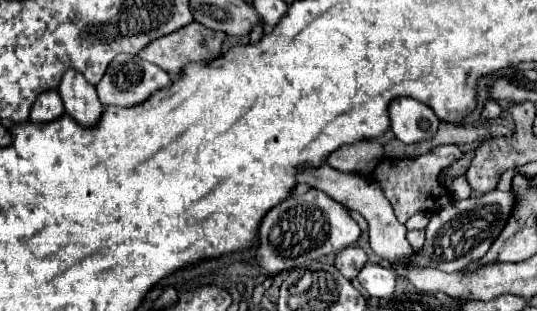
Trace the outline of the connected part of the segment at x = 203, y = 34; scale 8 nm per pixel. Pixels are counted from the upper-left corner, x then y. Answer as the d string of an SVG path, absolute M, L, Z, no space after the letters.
M190 23L170 35L164 35L162 39L156 39L154 43L150 43L148 47L144 47L138 57L158 65L160 69L164 69L166 73L170 73L174 79L178 79L182 75L182 67L188 65L188 63L194 63L194 61L214 61L218 59L220 51L222 51L222 41L224 41L226 33L222 31L212 31L208 27L202 27L200 23Z

